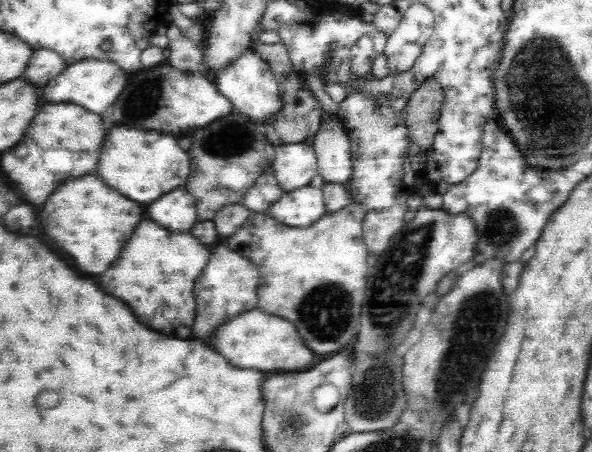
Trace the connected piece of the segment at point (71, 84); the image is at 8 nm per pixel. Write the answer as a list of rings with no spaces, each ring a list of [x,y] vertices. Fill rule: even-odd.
[[[83,58],[81,61],[65,66],[61,73],[52,77],[47,85],[41,89],[39,99],[47,101],[47,103],[71,102],[82,105],[93,113],[103,113],[103,109],[109,109],[123,92],[125,83],[127,83],[127,73],[114,61]]]

